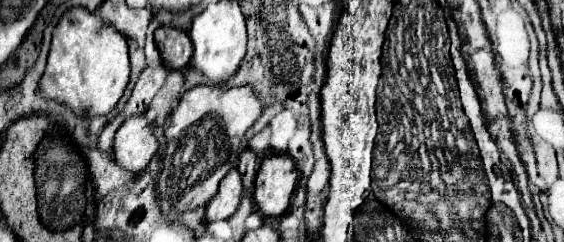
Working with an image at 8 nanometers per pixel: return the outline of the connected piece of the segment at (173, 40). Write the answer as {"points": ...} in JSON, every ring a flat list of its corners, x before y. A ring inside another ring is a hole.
{"points":[[159,26,155,30,155,44,163,58,163,64,171,70,181,70,189,64,193,56,193,44,187,32,169,26]]}

